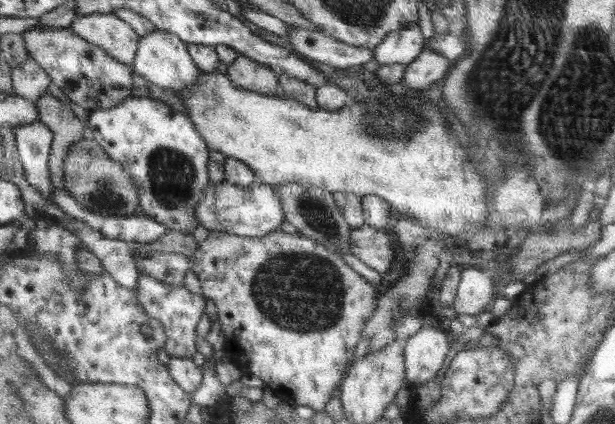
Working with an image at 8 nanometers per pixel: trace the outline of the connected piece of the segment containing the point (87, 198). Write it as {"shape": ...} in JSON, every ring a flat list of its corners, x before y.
{"shape":[[91,135,70,147,66,159,66,187,84,207,98,211,100,215,130,217,139,215,141,195,134,176,126,171,122,163,114,161,98,140]]}

